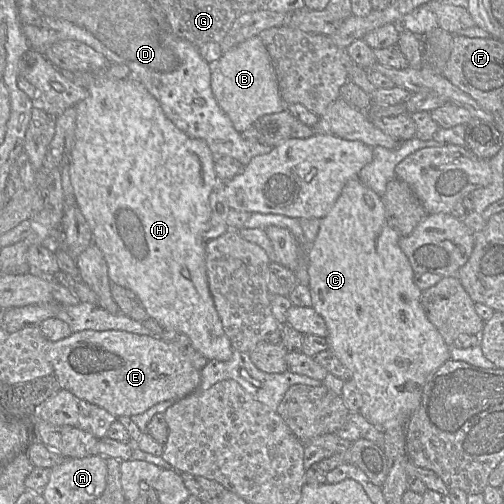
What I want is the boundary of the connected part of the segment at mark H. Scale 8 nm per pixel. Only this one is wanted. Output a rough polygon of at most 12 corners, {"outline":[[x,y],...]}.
{"outline":[[136,79],[74,107],[76,203],[110,281],[207,361],[205,141]]}

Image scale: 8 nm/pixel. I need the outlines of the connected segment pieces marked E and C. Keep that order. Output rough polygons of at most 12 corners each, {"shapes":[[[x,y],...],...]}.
{"shapes":[[[152,335],[48,343],[62,389],[131,417],[196,391],[201,371]],[[359,178],[308,251],[328,348],[382,432],[451,346]]]}

